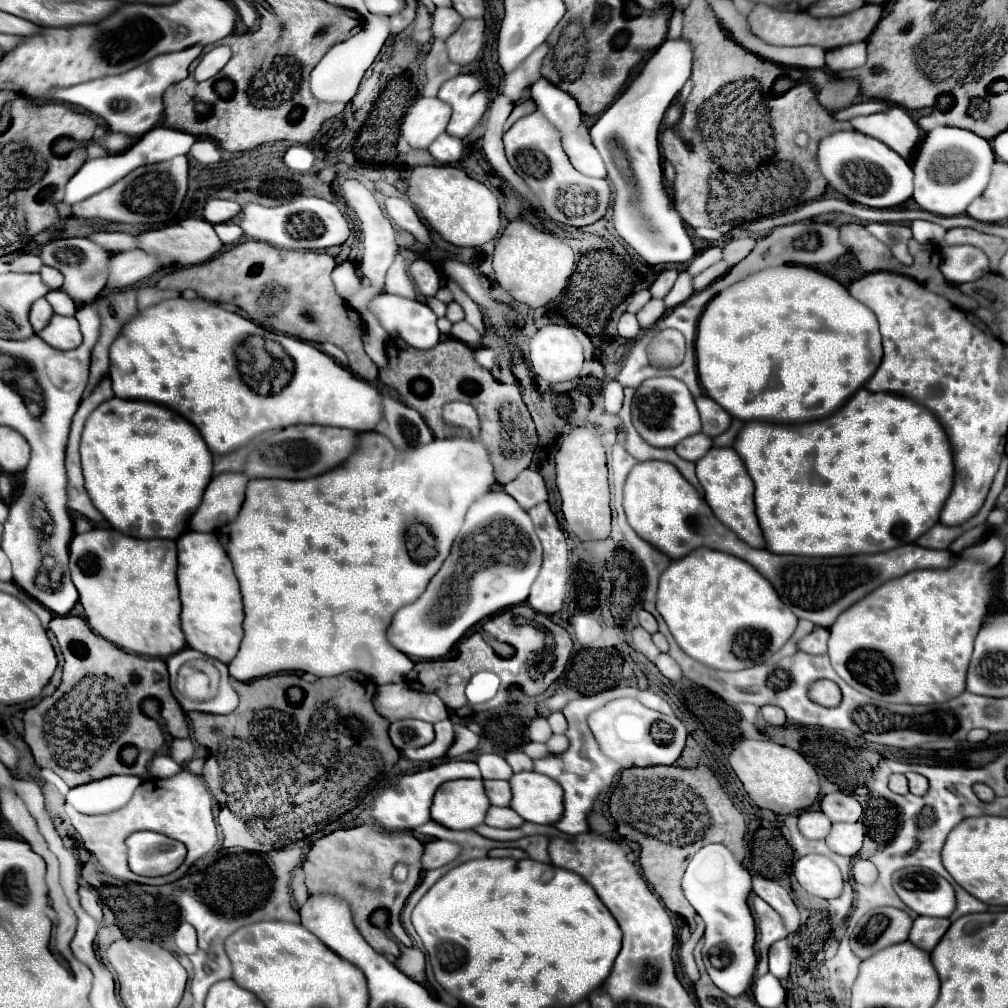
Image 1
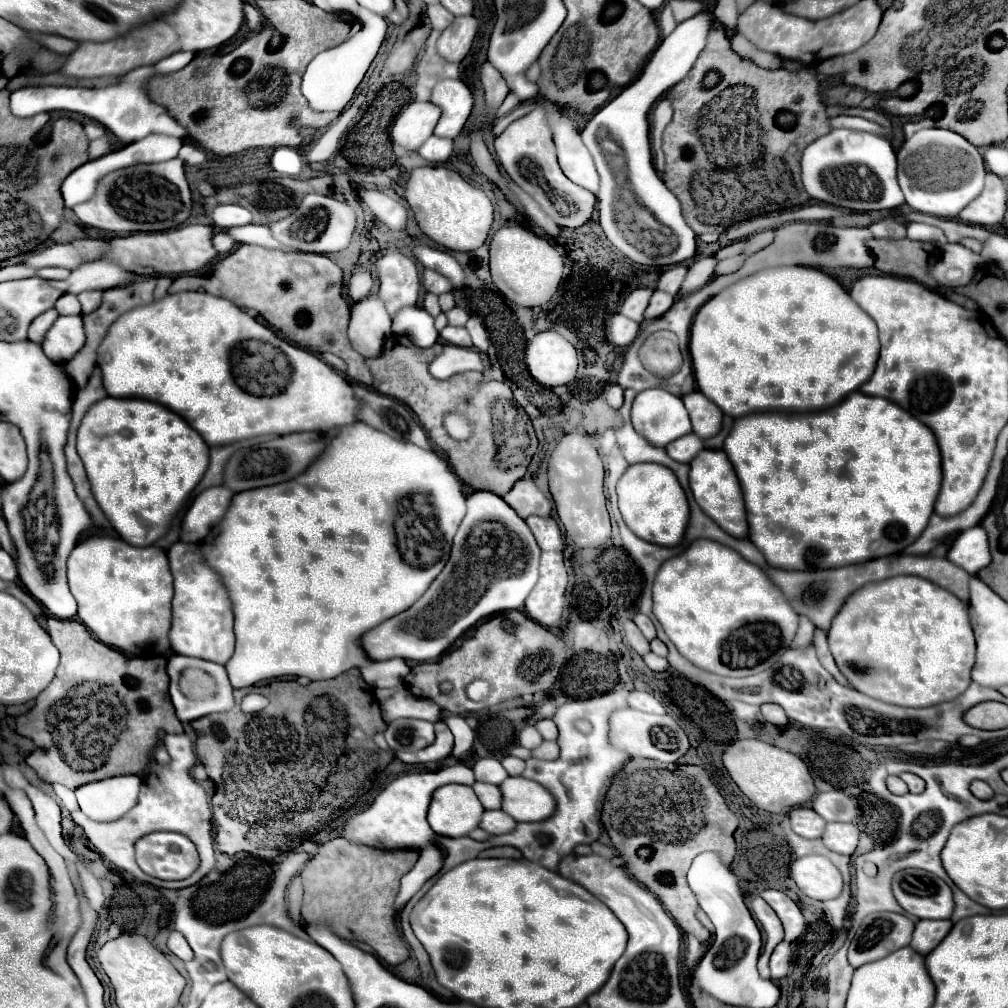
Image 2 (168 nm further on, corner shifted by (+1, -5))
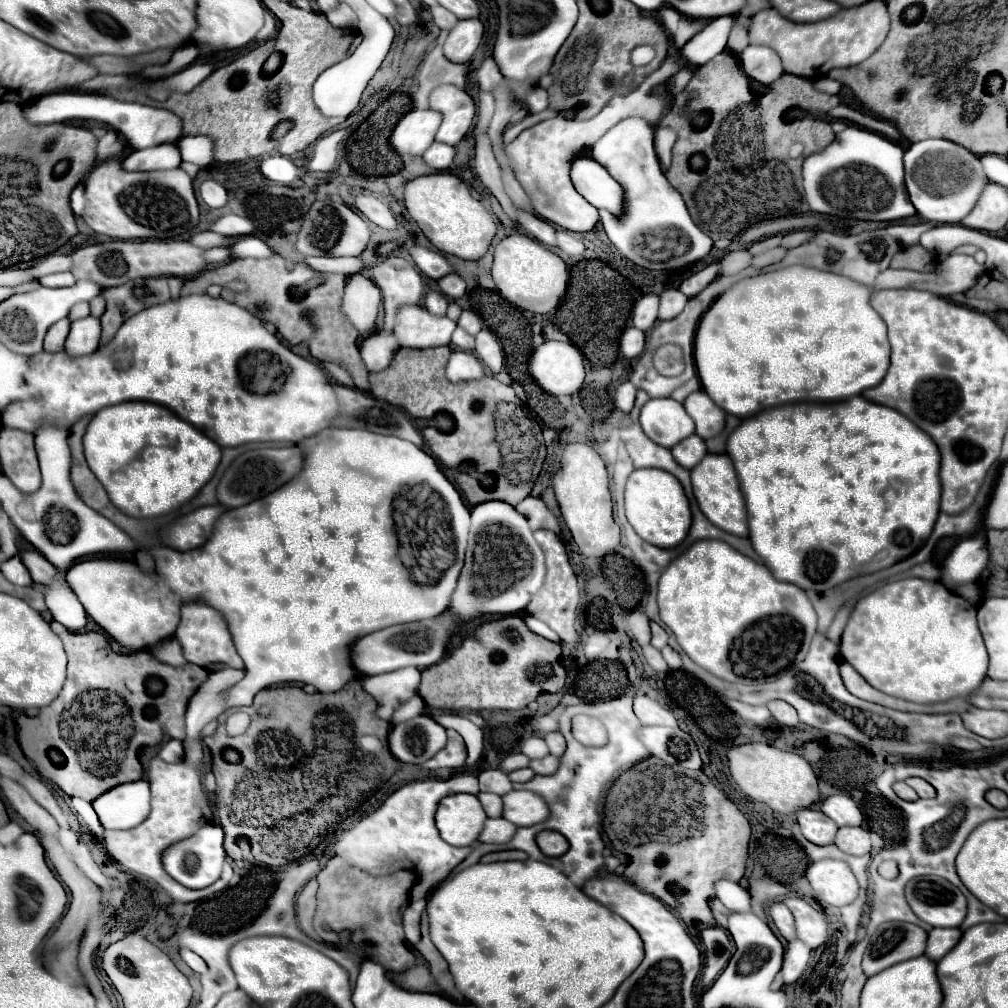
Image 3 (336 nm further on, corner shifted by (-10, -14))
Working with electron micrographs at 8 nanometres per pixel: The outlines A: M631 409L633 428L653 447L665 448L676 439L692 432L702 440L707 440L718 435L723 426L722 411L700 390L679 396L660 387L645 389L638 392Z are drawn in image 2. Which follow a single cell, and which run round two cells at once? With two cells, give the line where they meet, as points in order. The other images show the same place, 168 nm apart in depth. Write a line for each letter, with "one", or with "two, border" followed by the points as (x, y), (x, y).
A: two, border (681, 396), (681, 401), (688, 413), (693, 431)

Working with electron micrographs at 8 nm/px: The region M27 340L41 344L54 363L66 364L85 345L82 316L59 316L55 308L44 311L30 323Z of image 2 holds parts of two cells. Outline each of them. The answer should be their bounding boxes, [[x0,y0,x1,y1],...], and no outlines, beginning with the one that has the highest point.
[[27,308,59,344],[42,315,85,364]]

